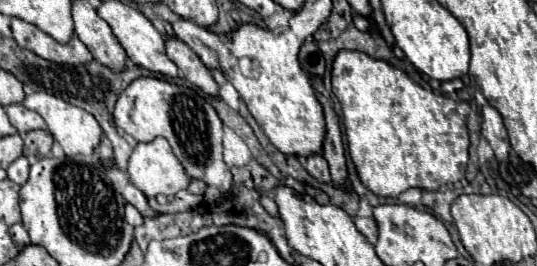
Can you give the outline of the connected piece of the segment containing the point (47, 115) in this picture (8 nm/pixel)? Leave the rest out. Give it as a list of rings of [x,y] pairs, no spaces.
[[[39,90],[30,94],[30,96],[26,96],[24,106],[34,110],[34,112],[38,112],[44,118],[50,134],[64,148],[64,152],[68,156],[78,156],[78,154],[80,156],[92,156],[94,150],[98,148],[100,138],[102,138],[102,128],[96,122],[96,118],[90,112],[86,112],[84,108],[78,108],[78,106],[74,106],[70,102],[64,102],[62,98],[58,98],[58,96],[54,96],[54,94],[44,90]]]

